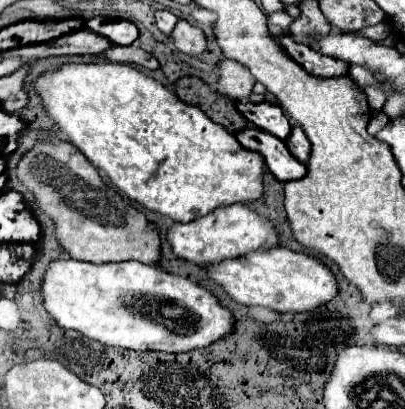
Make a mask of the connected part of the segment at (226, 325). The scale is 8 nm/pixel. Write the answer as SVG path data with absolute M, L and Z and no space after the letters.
M73 258L49 264L43 304L61 328L71 328L105 346L131 350L189 352L207 348L235 330L235 316L203 286L141 262L91 264Z

